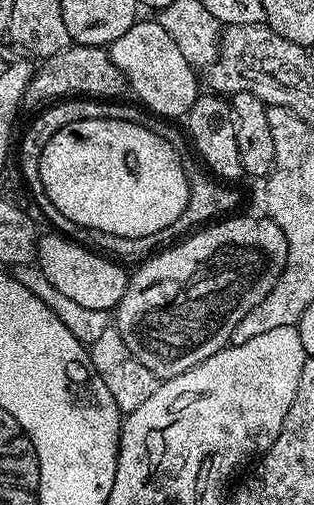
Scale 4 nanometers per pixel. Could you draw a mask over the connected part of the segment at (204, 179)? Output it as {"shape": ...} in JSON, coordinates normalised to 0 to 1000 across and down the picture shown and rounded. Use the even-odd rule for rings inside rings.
{"shape":[[[213,192],[175,200],[166,208],[150,208],[118,228],[99,230],[108,234],[99,236],[96,250],[70,263],[70,319],[64,317],[64,333],[92,388],[99,392],[121,390],[124,410],[146,420],[150,434],[172,444],[162,448],[182,459],[220,469],[226,477],[248,479],[252,485],[296,489],[303,495],[322,497],[379,519],[427,517],[424,521],[449,521],[465,511],[487,509],[497,501],[513,501],[519,493],[541,491],[545,485],[596,467],[608,457],[627,455],[685,434],[742,424],[755,416],[745,412],[758,406],[758,382],[745,376],[748,368],[742,364],[710,362],[697,352],[659,341],[640,317],[611,301],[583,257],[570,250],[570,257],[554,250],[564,246],[545,244],[529,236],[510,238],[500,224],[478,222],[475,216],[449,206],[398,208],[395,202],[398,198],[389,196]],[[255,236],[382,236],[385,240],[417,240],[475,255],[500,255],[513,271],[535,275],[535,283],[548,283],[548,291],[567,297],[567,305],[580,309],[580,329],[592,341],[599,370],[605,372],[599,410],[586,410],[586,418],[573,426],[573,434],[561,434],[561,442],[522,450],[522,457],[510,457],[497,465],[385,469],[382,465],[344,465],[331,457],[271,453],[261,446],[229,442],[229,434],[204,434],[204,426],[191,426],[185,412],[166,404],[166,394],[153,394],[153,386],[140,378],[140,362],[127,362],[127,307],[140,299],[140,289],[153,283],[153,275],[166,275],[166,267],[178,267],[178,259],[191,259],[191,251],[217,251],[217,244],[242,244]]]}

